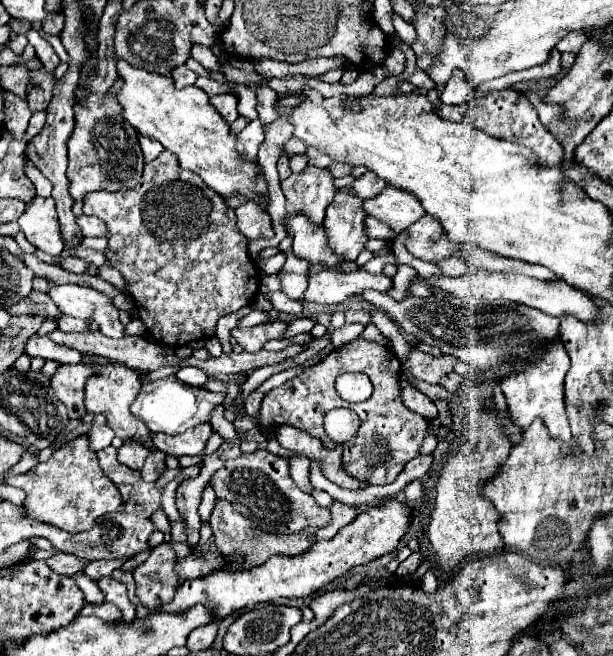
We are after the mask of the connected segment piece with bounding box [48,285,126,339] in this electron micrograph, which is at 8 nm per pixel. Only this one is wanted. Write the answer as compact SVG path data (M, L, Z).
M52 285L48 297L56 307L70 317L88 319L88 317L106 317L106 337L122 339L126 337L126 327L118 319L118 309L112 301L98 293L96 289L82 285Z

